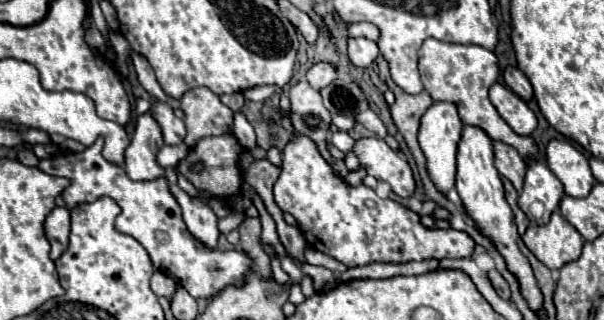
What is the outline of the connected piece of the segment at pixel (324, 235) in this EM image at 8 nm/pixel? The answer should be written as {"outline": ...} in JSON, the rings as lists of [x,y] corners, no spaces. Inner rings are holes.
{"outline":[[[295,135],[295,139],[283,151],[283,169],[275,183],[275,201],[285,211],[299,221],[299,229],[311,249],[327,253],[347,267],[363,267],[369,263],[407,263],[423,259],[443,259],[443,257],[471,257],[475,243],[467,233],[455,229],[427,229],[421,225],[419,215],[403,207],[393,199],[381,199],[377,193],[365,185],[349,187],[321,157],[315,143],[305,135]]]}

